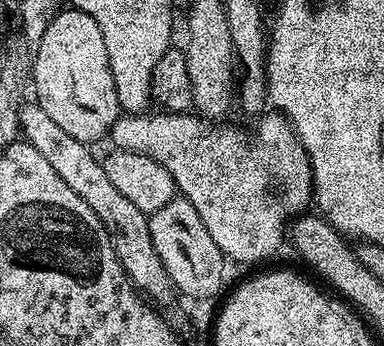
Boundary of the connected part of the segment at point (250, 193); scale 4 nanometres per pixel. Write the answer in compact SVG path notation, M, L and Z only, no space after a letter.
M146 110L141 114L121 114L114 122L110 133L110 141L112 140L112 148L121 152L133 152L134 154L142 154L154 158L154 162L158 162L162 166L166 166L166 170L170 170L170 174L174 178L179 195L190 202L190 206L194 206L194 210L198 210L198 218L202 218L202 223L206 225L206 231L209 232L210 238L214 238L214 243L218 246L218 250L229 261L237 260L240 264L256 264L259 260L268 260L280 248L280 243L285 243L286 233L289 231L290 225L297 216L307 213L310 205L313 203L312 195L312 164L308 155L304 153L304 147L300 145L299 138L287 118L280 112L268 110L263 113L255 121L256 124L256 140L248 140L248 136L240 128L220 128L219 123L209 122L205 117L192 112L166 112L163 110Z

